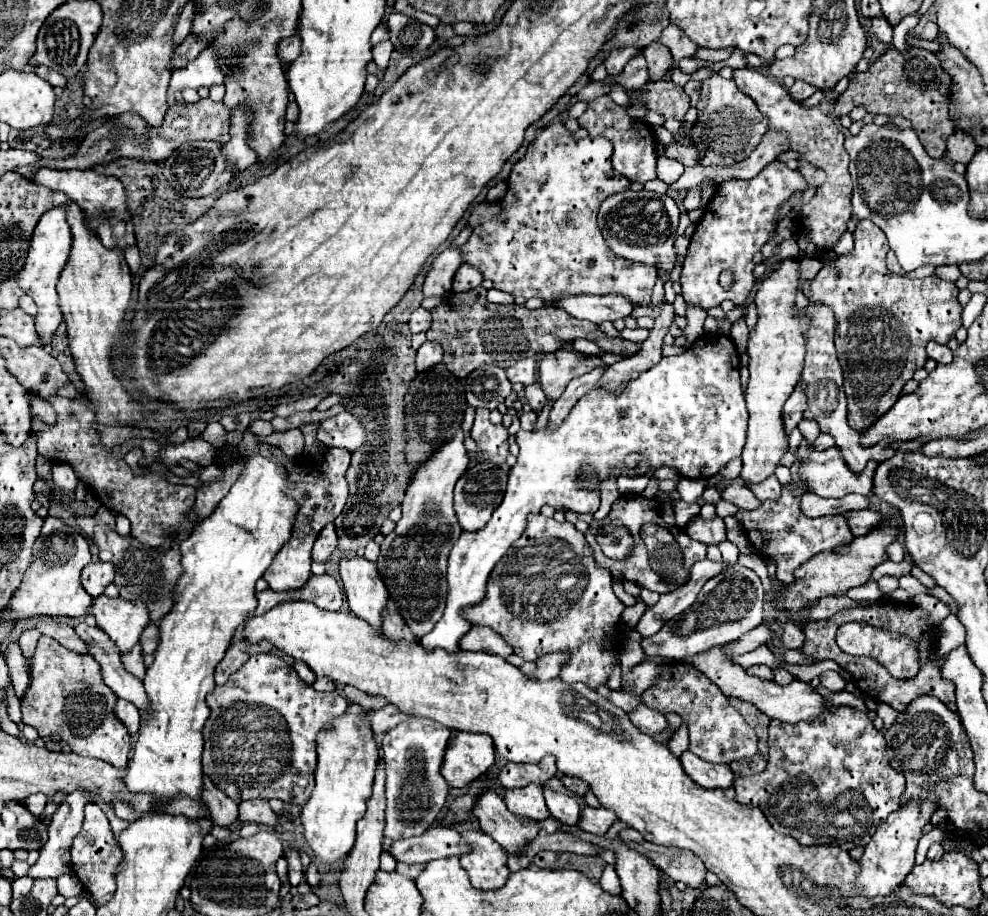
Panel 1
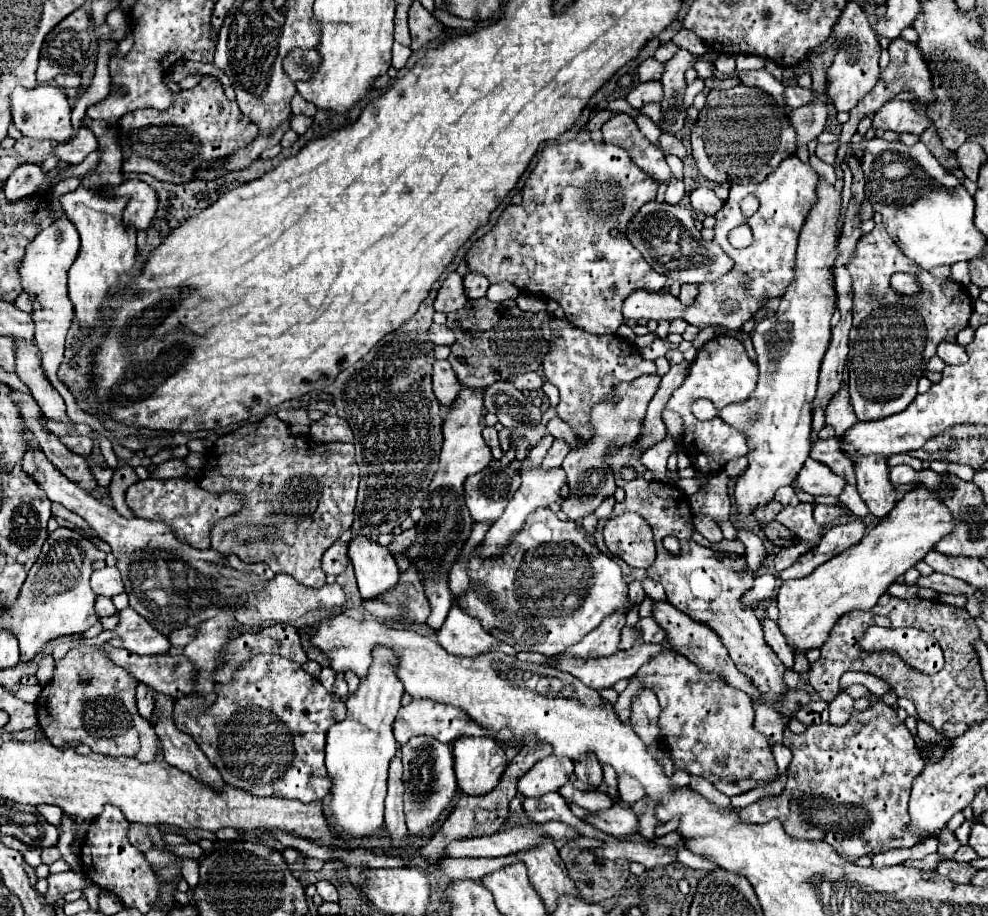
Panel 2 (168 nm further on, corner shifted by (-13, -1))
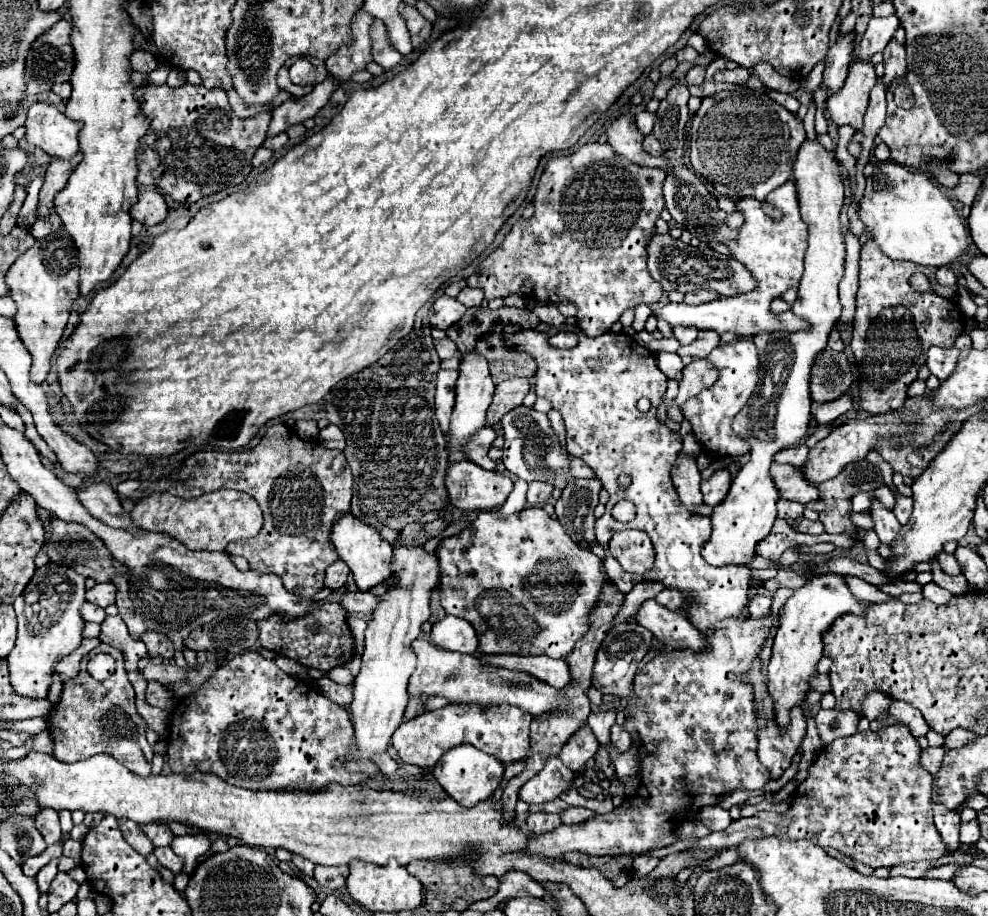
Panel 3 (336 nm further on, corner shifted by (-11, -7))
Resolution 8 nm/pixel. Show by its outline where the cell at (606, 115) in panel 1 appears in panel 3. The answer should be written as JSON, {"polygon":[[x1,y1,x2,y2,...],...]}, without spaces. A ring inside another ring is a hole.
{"polygon":[[631,115,619,117,607,129,607,143,613,147,613,151,617,151,617,155,629,159,631,163,645,165,645,167,659,167,661,171,669,173,669,165,665,163,665,159,647,155,641,147,641,141,643,135,637,131]]}

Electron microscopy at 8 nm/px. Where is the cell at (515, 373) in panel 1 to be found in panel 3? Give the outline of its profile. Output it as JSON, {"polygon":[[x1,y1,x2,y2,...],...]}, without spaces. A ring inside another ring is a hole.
{"polygon":[[511,379,511,381,499,383,495,389,493,403,489,405,487,423,495,425,497,419,501,419,501,415,505,415,505,411,511,411,513,407,521,405,521,401,527,393,529,393,529,381,527,379]]}

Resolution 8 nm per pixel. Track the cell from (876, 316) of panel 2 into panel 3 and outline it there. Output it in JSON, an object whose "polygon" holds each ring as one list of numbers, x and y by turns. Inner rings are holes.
{"polygon":[[867,239,863,243,851,339,851,351,859,363,859,411,883,415,901,409,907,399,909,385,917,379,921,365,925,365,929,347,953,347,955,339,965,331,965,317,959,303,945,299,935,291,915,291,909,285,909,277,913,273,925,273,933,287,937,285,933,267,893,261,883,255,875,239]]}

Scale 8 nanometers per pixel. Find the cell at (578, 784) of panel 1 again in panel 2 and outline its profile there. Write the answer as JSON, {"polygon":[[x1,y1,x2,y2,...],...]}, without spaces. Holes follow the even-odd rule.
{"polygon":[[583,757,583,761,575,762,574,773,577,779,593,785,593,787,599,787,599,783,603,781,603,771,601,771,601,765,599,761,595,761,595,757]]}

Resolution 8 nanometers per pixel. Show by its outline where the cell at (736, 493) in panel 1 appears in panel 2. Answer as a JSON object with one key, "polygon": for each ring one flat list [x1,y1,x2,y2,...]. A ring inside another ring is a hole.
{"polygon":[[771,501,771,503,765,505,765,507,759,507,759,509,753,513,757,527,763,527,763,525,771,523,771,521,775,519,775,515,777,515,781,509,783,509,783,505,777,503,777,501]]}

